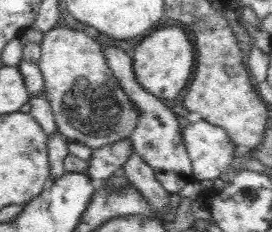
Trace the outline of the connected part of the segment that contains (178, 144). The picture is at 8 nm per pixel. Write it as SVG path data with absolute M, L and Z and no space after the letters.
M101 46L107 58L107 66L111 68L119 86L124 90L127 98L131 100L137 114L137 124L131 137L128 139L132 145L132 150L140 155L140 158L153 168L155 178L162 183L163 189L168 193L179 193L185 185L195 183L196 178L192 172L192 163L189 159L186 147L182 138L181 126L175 113L171 108L165 107L160 98L149 94L139 82L134 74L133 60L127 56L121 48L115 46Z

